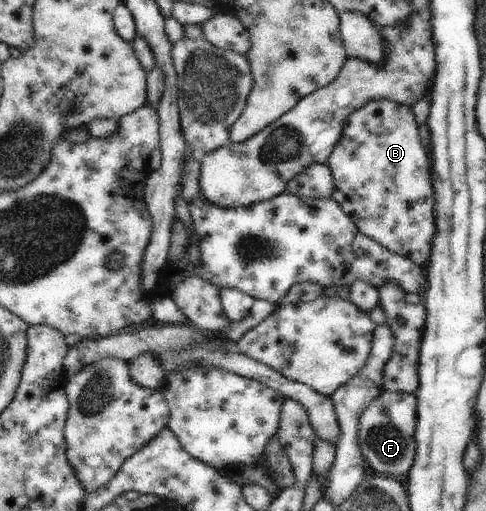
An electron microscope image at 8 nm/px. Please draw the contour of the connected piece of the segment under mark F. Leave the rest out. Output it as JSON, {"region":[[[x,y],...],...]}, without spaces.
{"region":[[[382,391],[359,418],[358,444],[370,474],[404,476],[412,468],[417,451],[417,396],[415,393]]]}

